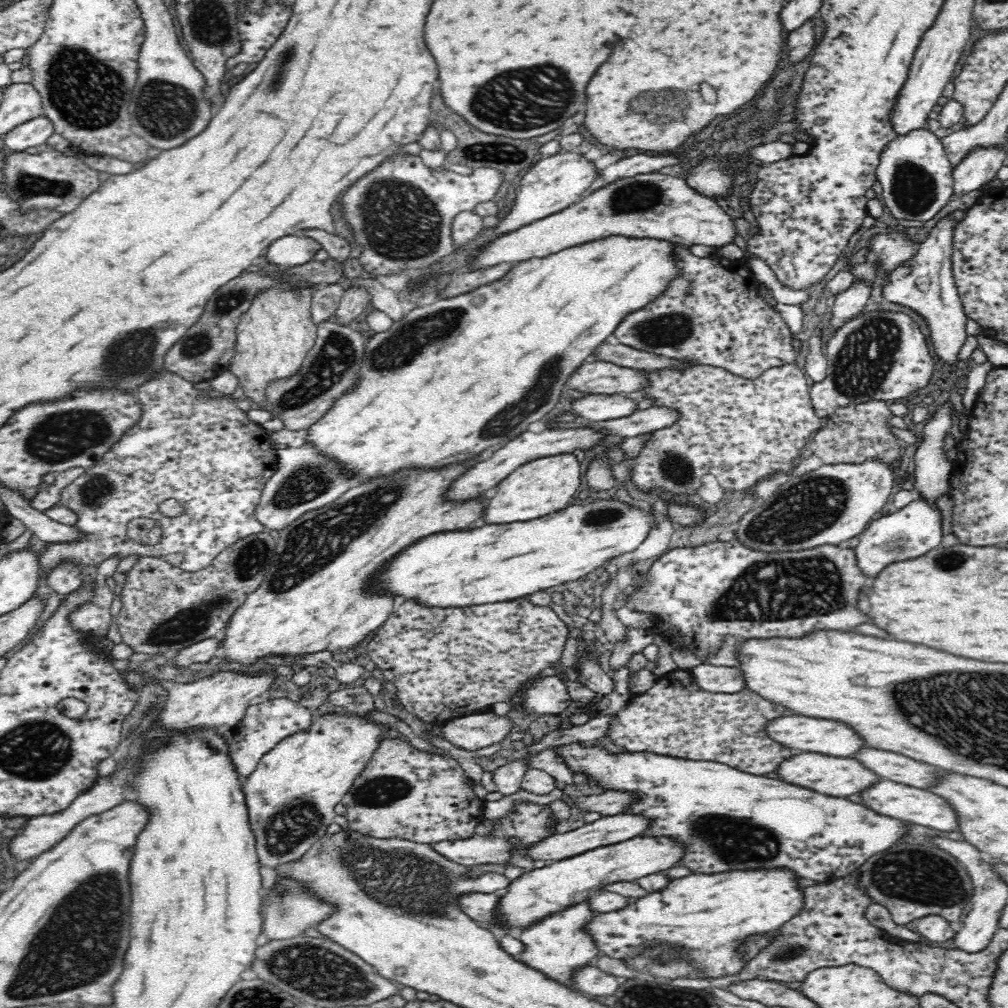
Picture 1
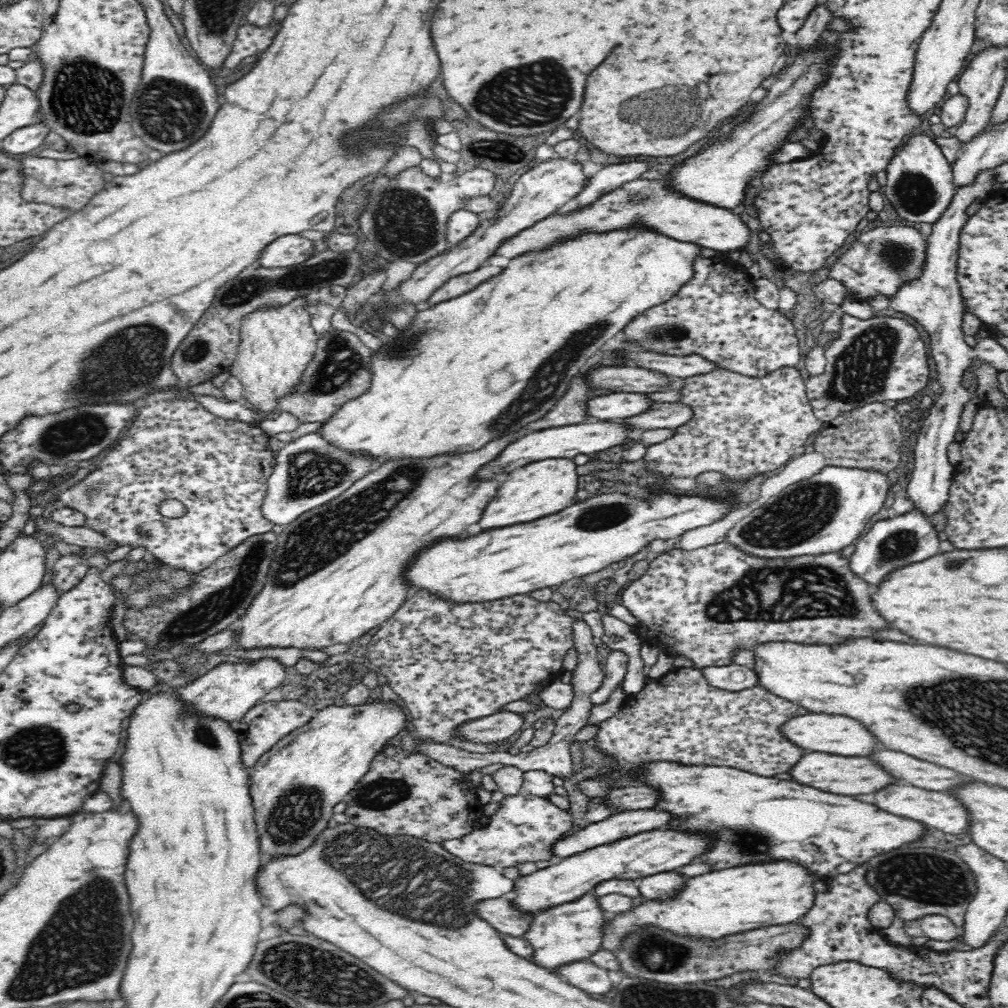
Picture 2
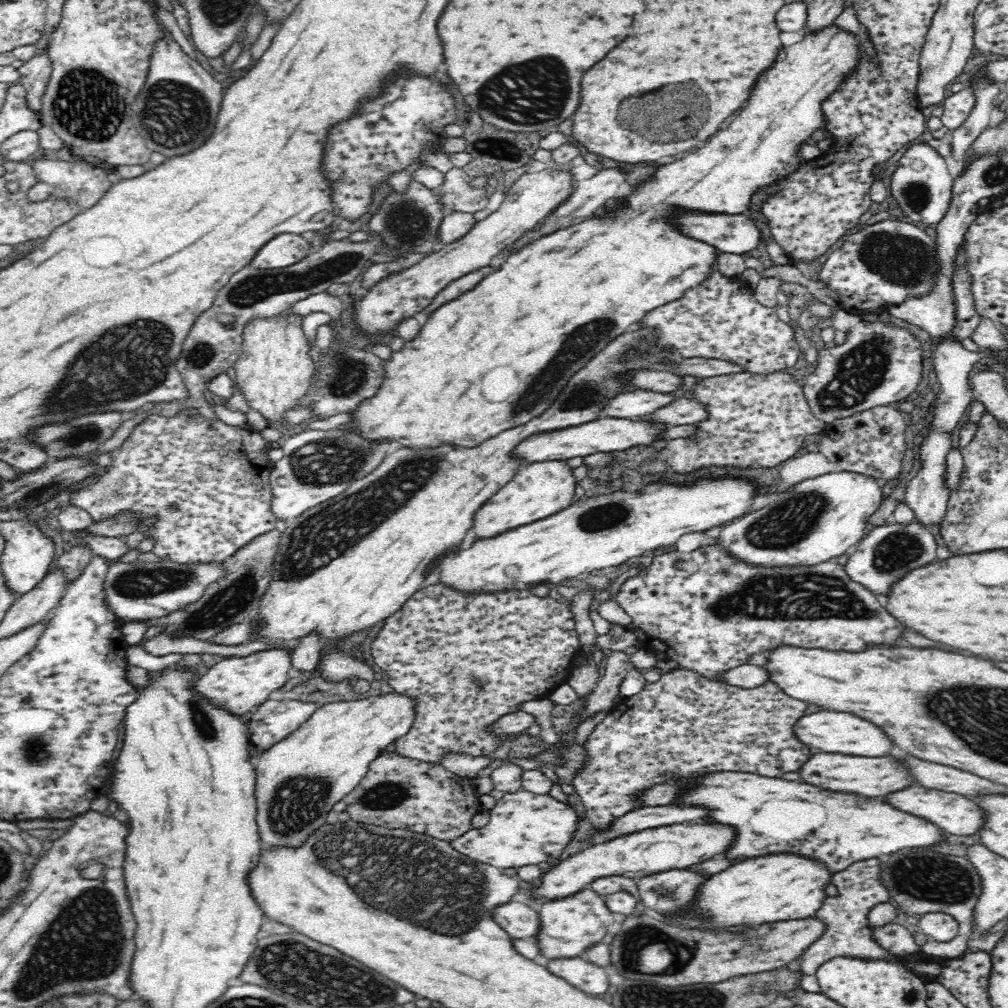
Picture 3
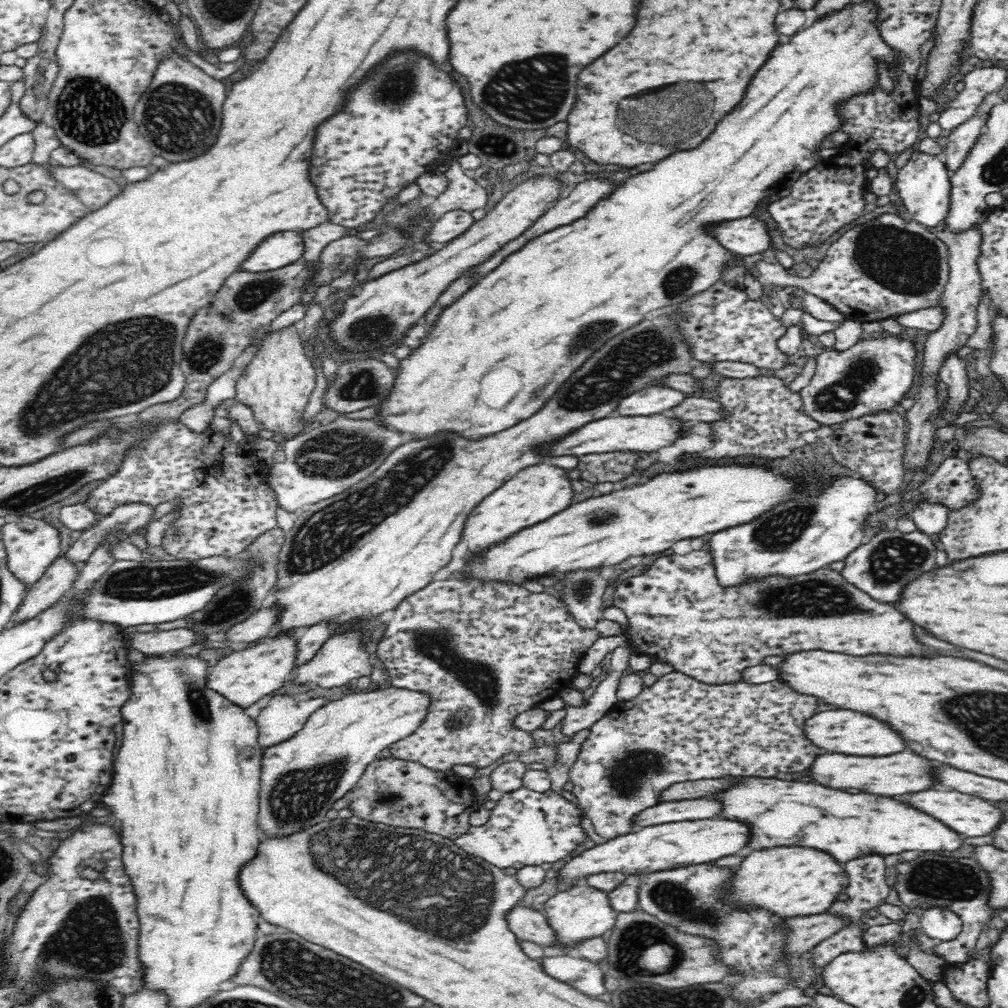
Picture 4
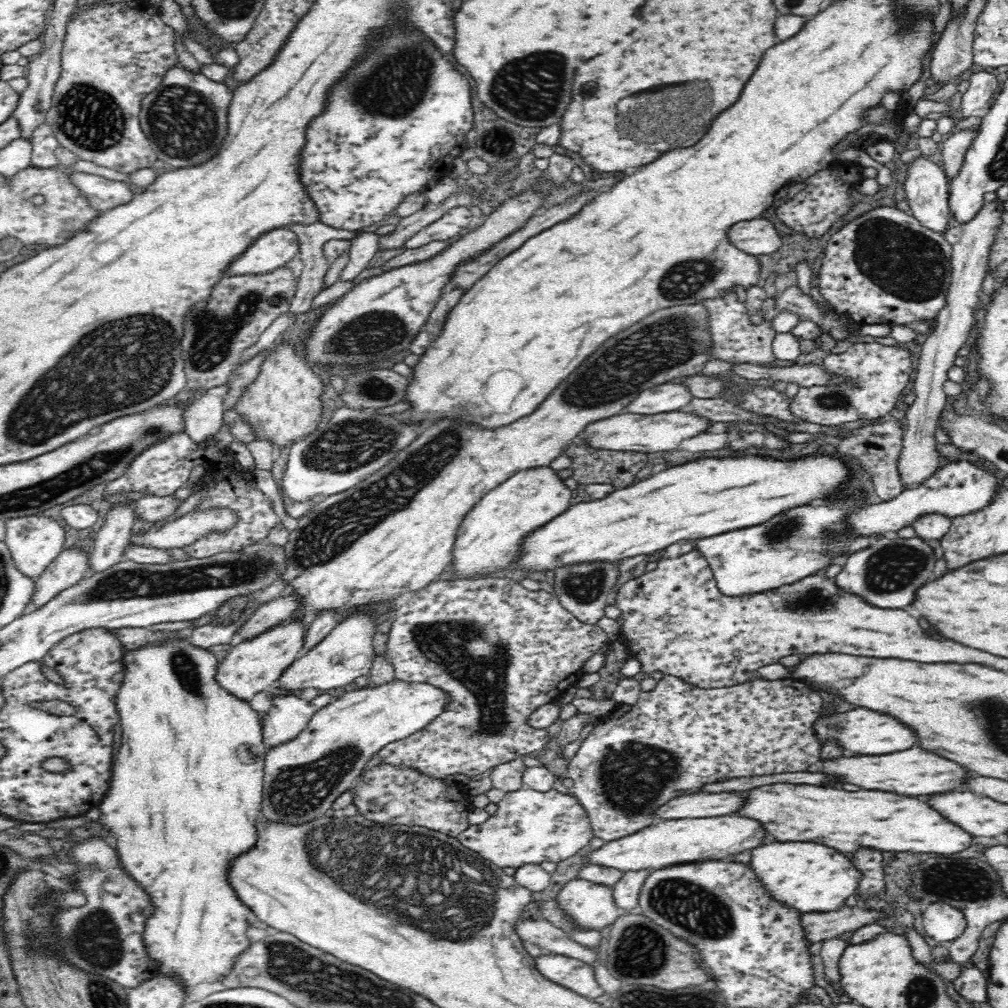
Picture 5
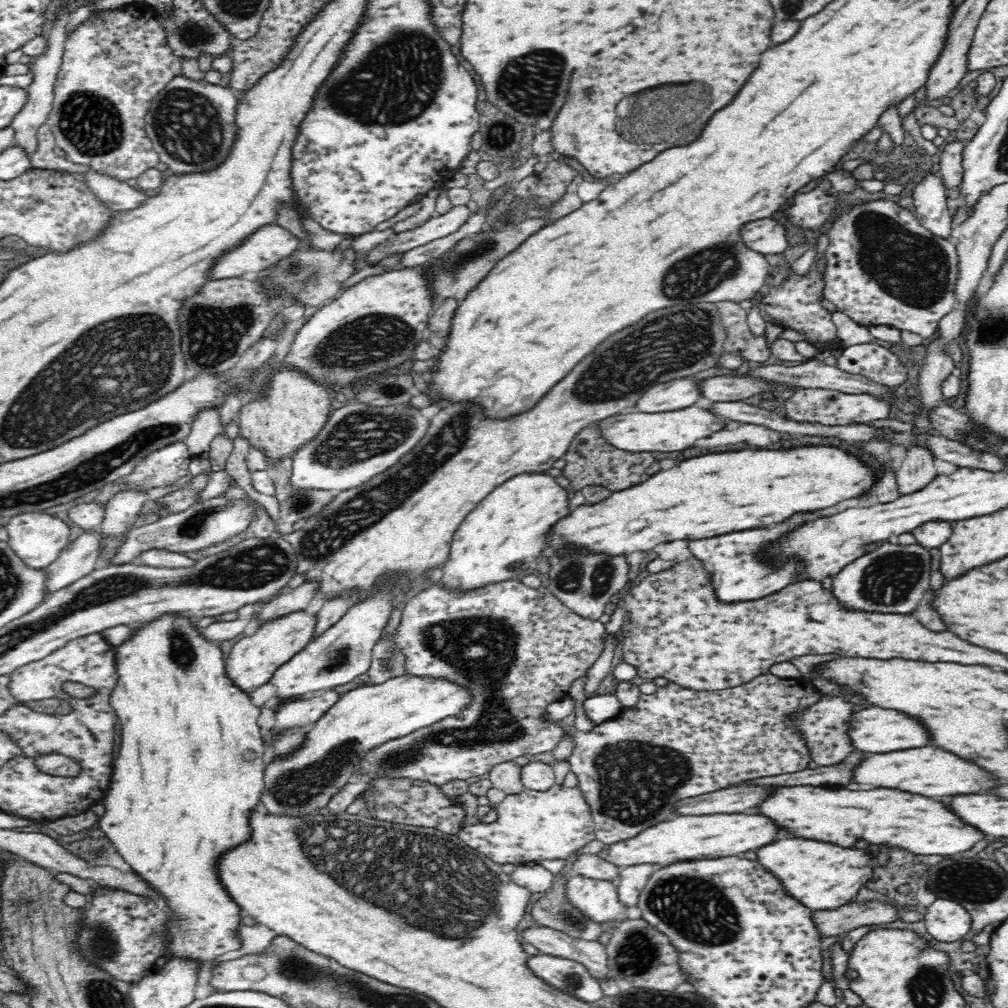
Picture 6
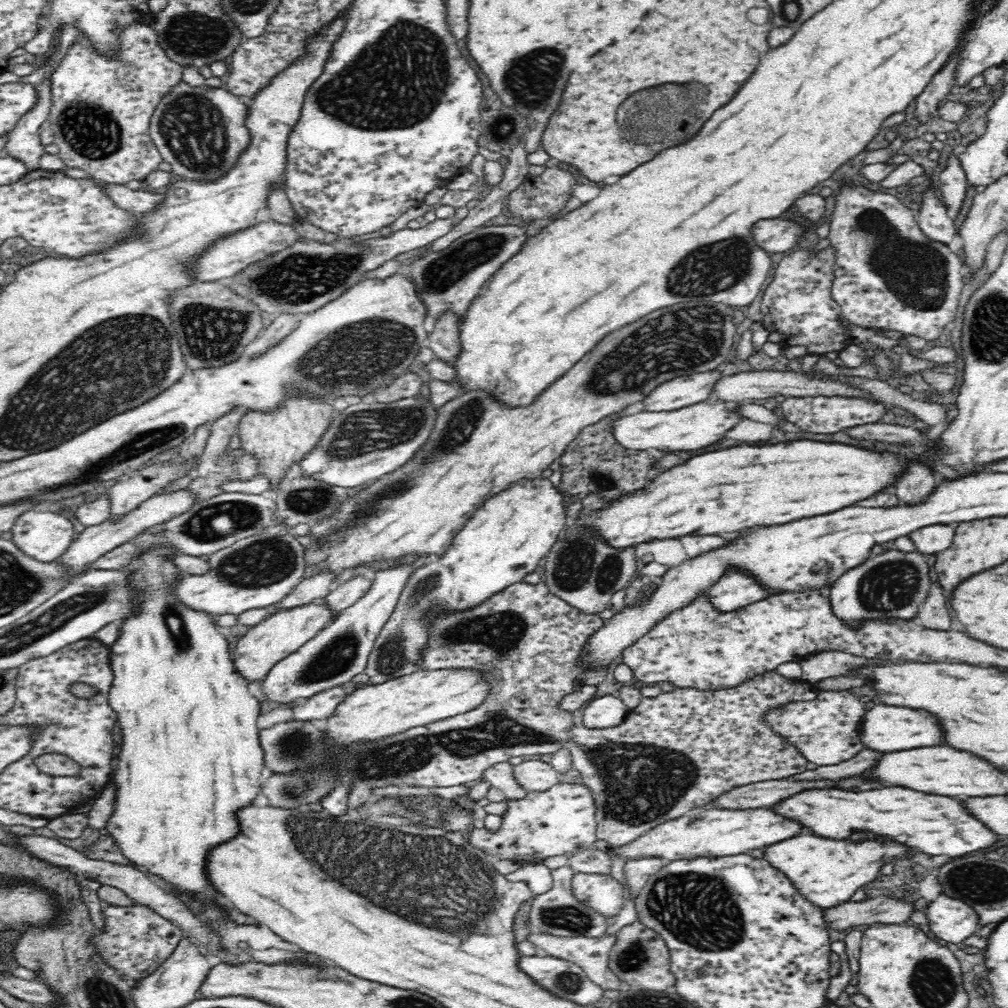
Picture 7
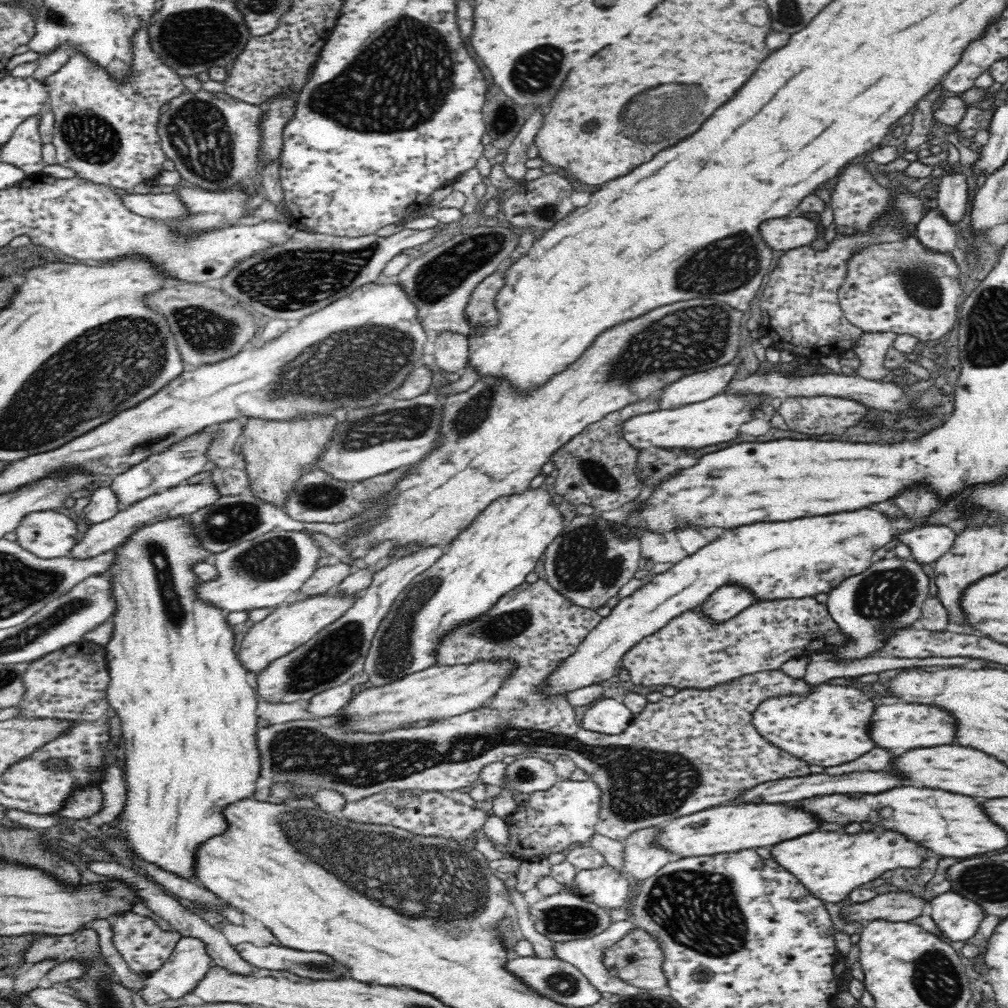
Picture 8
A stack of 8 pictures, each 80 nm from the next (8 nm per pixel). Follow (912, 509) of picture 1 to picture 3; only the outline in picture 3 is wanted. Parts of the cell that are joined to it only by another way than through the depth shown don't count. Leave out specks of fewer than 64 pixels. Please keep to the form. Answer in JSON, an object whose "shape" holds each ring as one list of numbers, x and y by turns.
{"shape":[[916,520,908,526,886,523,870,530,867,536,852,548,844,570,850,580,872,594,888,596,892,592,892,586,900,582,908,572,914,568,930,566,936,560,938,547,928,528,918,524]]}

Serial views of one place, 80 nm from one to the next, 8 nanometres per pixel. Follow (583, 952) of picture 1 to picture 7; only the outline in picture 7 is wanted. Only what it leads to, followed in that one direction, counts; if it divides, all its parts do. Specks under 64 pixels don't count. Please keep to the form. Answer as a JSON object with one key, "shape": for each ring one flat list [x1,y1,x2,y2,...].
{"shape":[[576,873,572,880,572,892,586,909,600,912,606,917,618,915,619,911,623,910,625,903,622,897,624,886,620,884,617,878,612,877,610,874]]}

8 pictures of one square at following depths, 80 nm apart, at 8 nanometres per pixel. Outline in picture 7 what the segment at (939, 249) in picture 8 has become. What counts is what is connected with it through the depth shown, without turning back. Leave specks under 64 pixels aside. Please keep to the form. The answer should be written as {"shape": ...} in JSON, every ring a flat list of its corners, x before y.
{"shape":[[929,187,922,195,922,205,916,217,925,238,945,246,954,240,957,228,954,225,953,215,943,206,934,187]]}

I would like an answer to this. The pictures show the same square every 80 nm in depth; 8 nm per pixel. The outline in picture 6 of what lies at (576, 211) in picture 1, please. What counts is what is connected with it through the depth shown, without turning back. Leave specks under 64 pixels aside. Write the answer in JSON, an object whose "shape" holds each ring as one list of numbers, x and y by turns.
{"shape":[[766,218,746,224,742,230,746,246,762,254,780,254,788,248,788,230,778,220]]}

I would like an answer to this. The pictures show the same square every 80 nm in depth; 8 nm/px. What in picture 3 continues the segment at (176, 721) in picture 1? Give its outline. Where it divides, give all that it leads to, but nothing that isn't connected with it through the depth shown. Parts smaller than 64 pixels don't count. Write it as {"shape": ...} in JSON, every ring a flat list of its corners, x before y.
{"shape":[[270,647,246,656,224,657,201,676,196,682,196,689,204,693,212,703,243,715,253,706,268,700,274,690,282,688,289,679,288,672,292,666,292,652,288,647]]}

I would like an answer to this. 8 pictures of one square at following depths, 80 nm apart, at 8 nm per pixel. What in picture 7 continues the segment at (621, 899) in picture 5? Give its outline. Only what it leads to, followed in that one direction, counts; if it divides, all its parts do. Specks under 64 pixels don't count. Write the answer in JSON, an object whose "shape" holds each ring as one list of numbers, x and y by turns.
{"shape":[[660,856,627,860,624,866,624,875,626,876,626,890,628,890,628,894,636,899,637,894,646,884,646,881,670,862,670,860]]}

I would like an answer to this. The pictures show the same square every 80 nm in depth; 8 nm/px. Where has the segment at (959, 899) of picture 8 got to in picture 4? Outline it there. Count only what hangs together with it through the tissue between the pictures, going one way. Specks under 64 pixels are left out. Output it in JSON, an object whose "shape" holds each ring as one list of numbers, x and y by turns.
{"shape":[[932,906,932,908,924,909,920,924,930,938,936,938,941,942,954,940,963,928,960,915,942,906]]}

